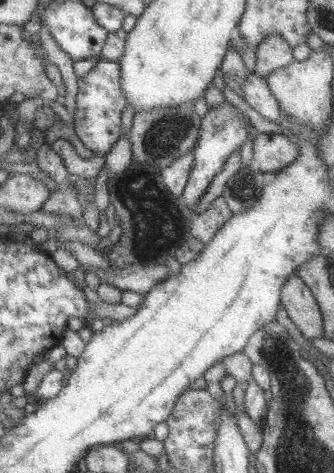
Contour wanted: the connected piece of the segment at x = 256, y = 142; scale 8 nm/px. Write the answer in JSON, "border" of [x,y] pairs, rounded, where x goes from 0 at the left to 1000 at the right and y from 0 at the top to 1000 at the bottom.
{"border":[[[817,279],[772,281],[754,294],[754,338],[772,347],[772,362],[808,372],[832,362],[844,362],[850,353],[862,353],[889,330],[886,304],[868,292],[847,283]]]}

